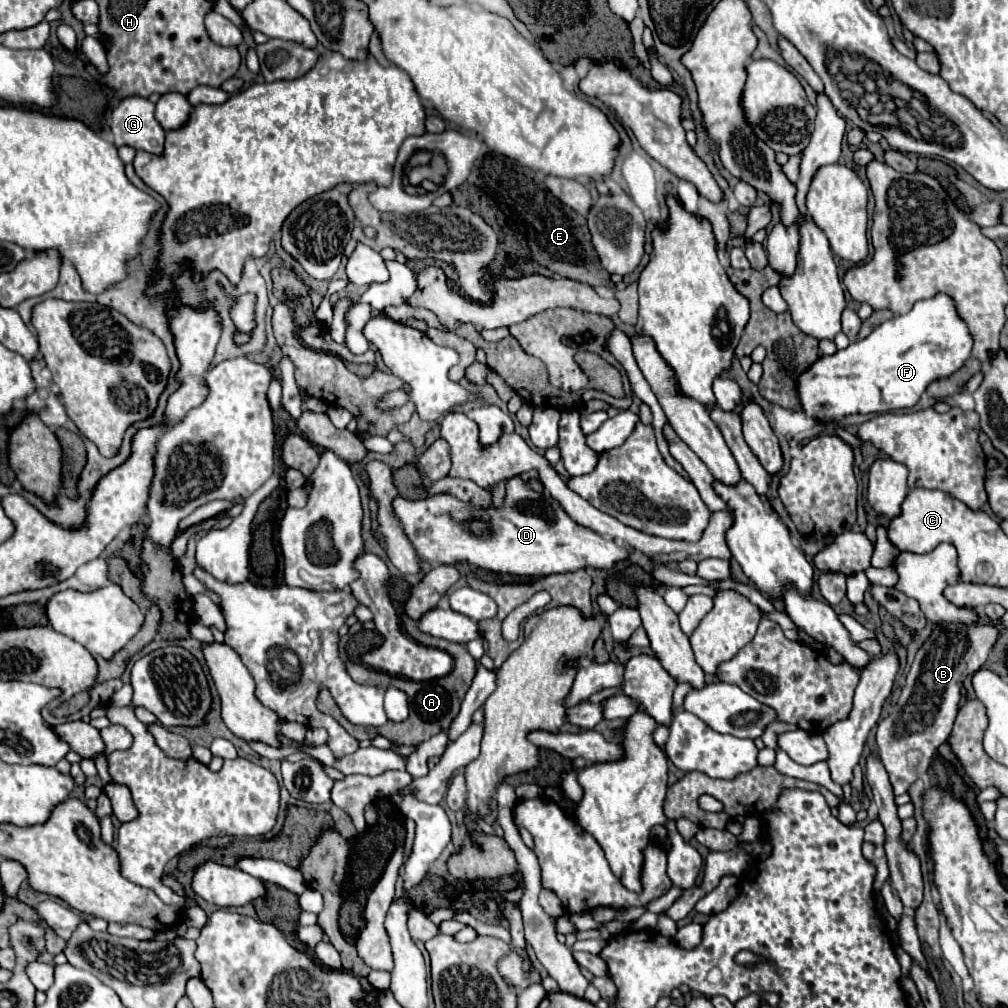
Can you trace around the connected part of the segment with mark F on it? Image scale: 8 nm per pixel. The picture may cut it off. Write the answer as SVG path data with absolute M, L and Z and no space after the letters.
M936 294L934 298L922 300L922 304L916 304L914 308L916 310L910 310L908 314L886 320L868 338L852 342L846 350L838 350L834 356L820 356L820 360L798 378L798 394L804 412L822 420L838 420L848 414L882 414L912 408L926 392L928 384L948 378L956 370L960 370L972 356L974 338L964 318L960 318L952 298L948 294Z

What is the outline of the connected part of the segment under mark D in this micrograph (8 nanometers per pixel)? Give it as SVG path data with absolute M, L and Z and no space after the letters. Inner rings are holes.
M520 476L506 480L506 498L498 508L490 506L486 510L470 502L462 502L450 494L438 494L416 502L398 496L394 500L394 512L418 550L418 556L426 562L468 562L492 572L540 578L548 574L566 574L580 568L612 570L618 562L632 556L630 546L576 524L564 512L560 502L556 502L548 492L534 492ZM470 520L482 520L488 526L474 532L468 526Z

